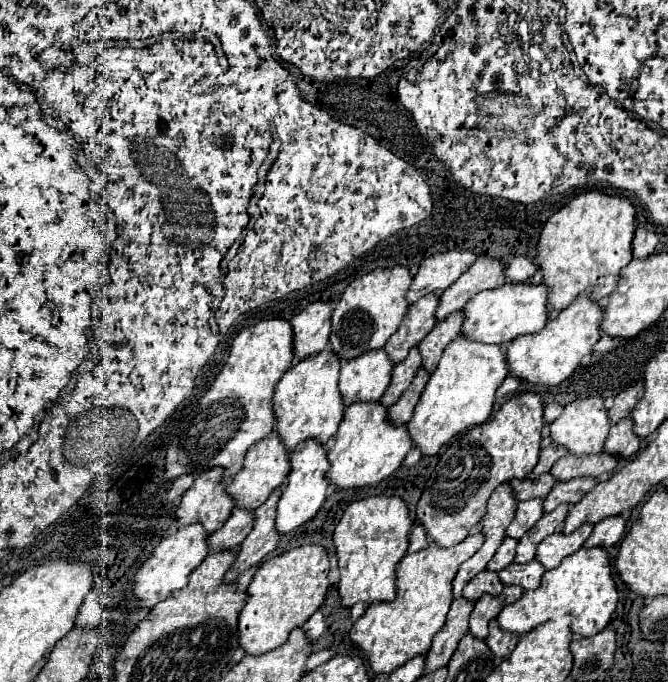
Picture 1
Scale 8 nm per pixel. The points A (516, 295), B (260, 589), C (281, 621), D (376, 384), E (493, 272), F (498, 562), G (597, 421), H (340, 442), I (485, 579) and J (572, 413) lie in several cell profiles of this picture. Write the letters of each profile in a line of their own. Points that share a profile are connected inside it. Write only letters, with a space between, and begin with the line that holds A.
A
B C
D
E
F
G J
H
I

